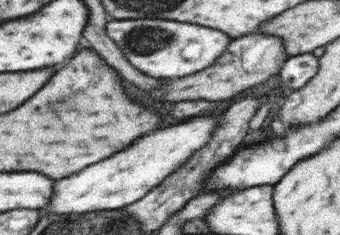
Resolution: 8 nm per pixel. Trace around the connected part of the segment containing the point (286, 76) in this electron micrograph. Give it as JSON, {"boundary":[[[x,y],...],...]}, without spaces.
{"boundary":[[[312,53],[287,57],[279,73],[280,82],[291,90],[301,88],[318,69],[318,58]]]}

